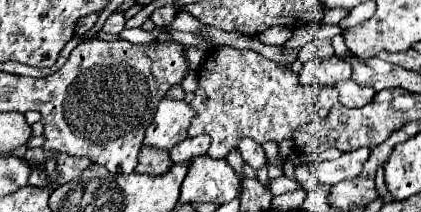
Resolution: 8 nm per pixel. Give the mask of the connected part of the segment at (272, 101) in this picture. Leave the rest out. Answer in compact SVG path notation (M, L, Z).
M233 47L211 49L197 71L197 79L199 85L191 103L197 115L191 121L189 135L205 133L211 137L207 151L211 159L225 159L243 137L251 137L257 143L281 143L291 137L295 127L327 117L329 109L337 103L333 87L299 85L297 73L291 67L277 65L255 51L237 51Z

